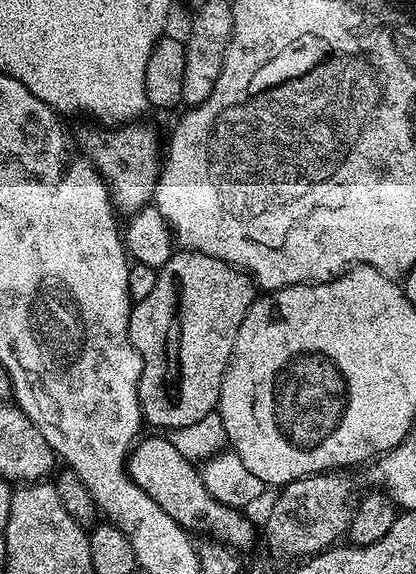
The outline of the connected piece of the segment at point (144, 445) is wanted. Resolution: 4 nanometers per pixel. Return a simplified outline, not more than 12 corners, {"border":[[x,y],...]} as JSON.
{"border":[[169,438],[133,445],[130,480],[182,528],[243,550],[245,511],[208,492]]}

